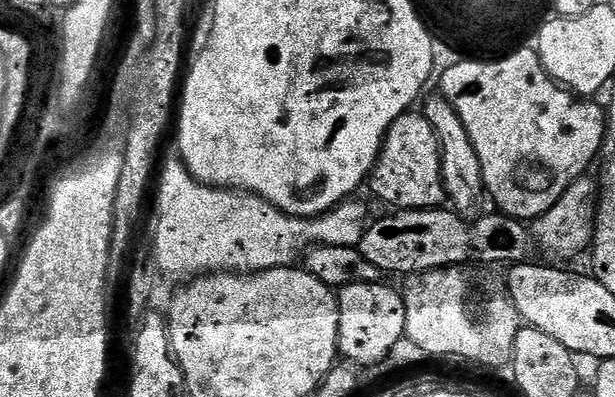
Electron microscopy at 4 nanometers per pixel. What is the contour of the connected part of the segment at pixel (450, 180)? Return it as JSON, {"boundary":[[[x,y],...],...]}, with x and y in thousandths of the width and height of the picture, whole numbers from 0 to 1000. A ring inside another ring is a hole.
{"boundary":[[[698,237],[688,252],[688,259],[691,259],[689,270],[686,270],[686,285],[693,295],[693,305],[699,305],[699,325],[706,325],[706,335],[712,345],[715,443],[722,458],[722,486],[727,509],[746,539],[761,547],[769,539],[766,531],[779,516],[780,499],[785,504],[790,491],[787,448],[784,446],[784,416],[777,406],[777,385],[758,335],[758,315],[751,315],[751,295],[745,295],[738,264],[732,264],[732,254],[722,247],[720,237],[707,237],[702,242]]]}

